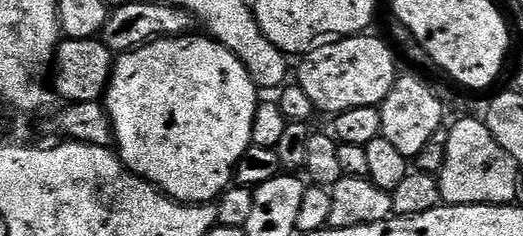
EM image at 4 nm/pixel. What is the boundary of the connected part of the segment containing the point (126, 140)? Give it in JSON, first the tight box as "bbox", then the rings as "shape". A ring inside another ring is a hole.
{"bbox":[104,34,260,206],"shape":[[[191,34],[189,36],[165,36],[162,40],[153,40],[151,44],[134,48],[131,52],[121,53],[115,59],[110,84],[106,87],[104,103],[106,113],[110,116],[110,127],[114,129],[116,155],[125,164],[126,170],[133,172],[146,183],[153,184],[170,199],[197,206],[217,201],[218,197],[231,187],[234,168],[238,165],[239,158],[252,147],[250,139],[252,138],[252,122],[260,103],[258,96],[260,96],[260,90],[254,85],[250,71],[243,66],[240,58],[236,58],[236,54],[229,52],[217,40],[209,39],[202,34]]]}

